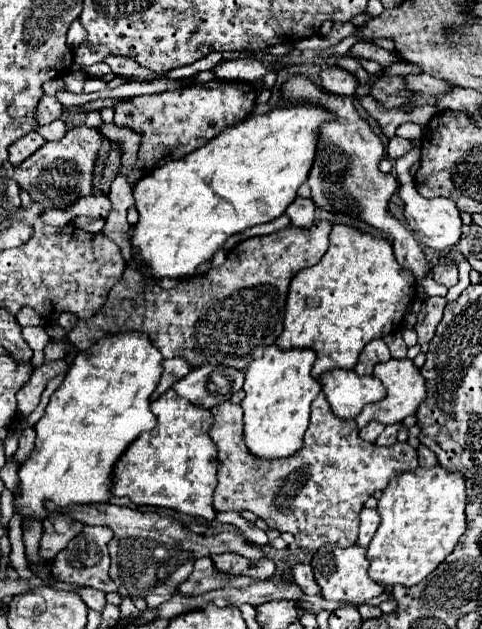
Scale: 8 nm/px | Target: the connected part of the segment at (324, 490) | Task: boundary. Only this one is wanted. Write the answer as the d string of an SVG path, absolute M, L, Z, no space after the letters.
M320 393L312 403L310 425L304 435L304 445L290 459L254 459L242 443L242 407L230 401L212 409L214 427L210 437L218 447L218 487L214 491L214 509L216 511L252 511L268 523L270 529L288 531L294 535L302 551L316 551L324 543L338 543L340 547L350 547L358 537L358 513L364 507L364 501L374 493L386 489L386 483L394 475L414 471L418 467L418 453L408 443L396 443L392 447L378 447L366 443L358 437L358 427L354 421L340 421L330 413L326 397Z

